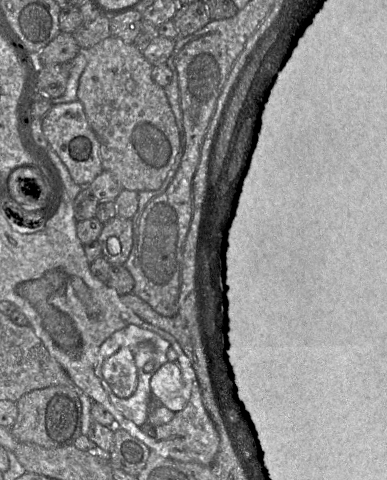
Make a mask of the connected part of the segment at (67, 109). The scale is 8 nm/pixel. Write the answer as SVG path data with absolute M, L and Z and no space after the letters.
M76 100L55 104L42 118L42 131L51 150L55 151L67 167L73 181L80 186L89 184L102 173L101 145L90 126L84 105Z

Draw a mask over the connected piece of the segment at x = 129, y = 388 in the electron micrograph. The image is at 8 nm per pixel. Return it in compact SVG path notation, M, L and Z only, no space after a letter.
M120 349L107 358L102 375L112 392L120 398L130 397L137 387L137 368L131 349Z

